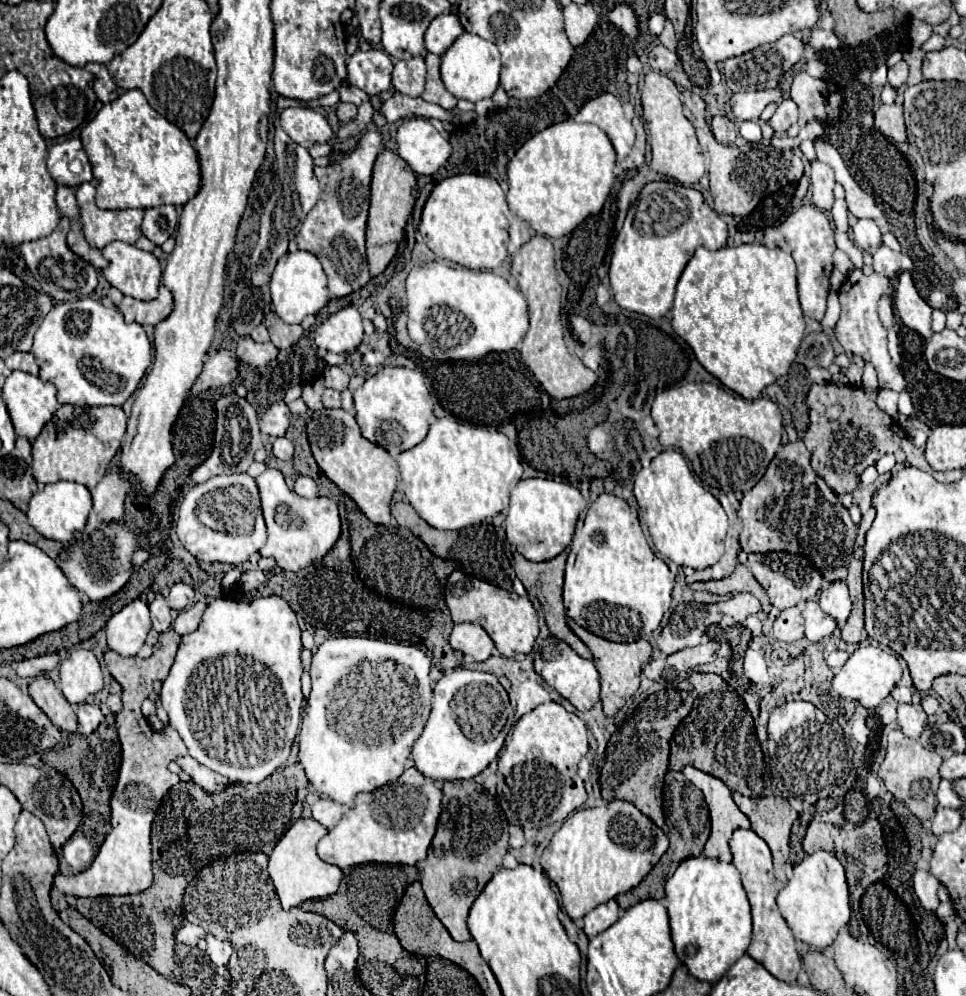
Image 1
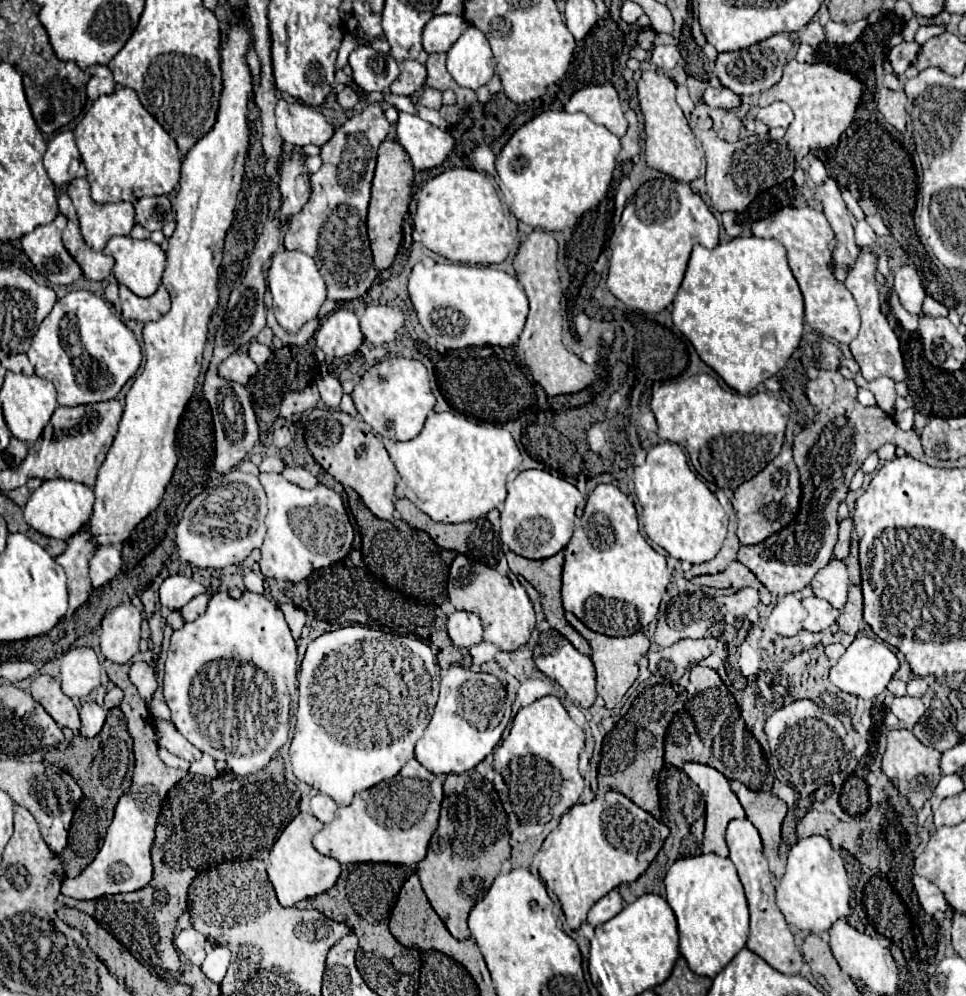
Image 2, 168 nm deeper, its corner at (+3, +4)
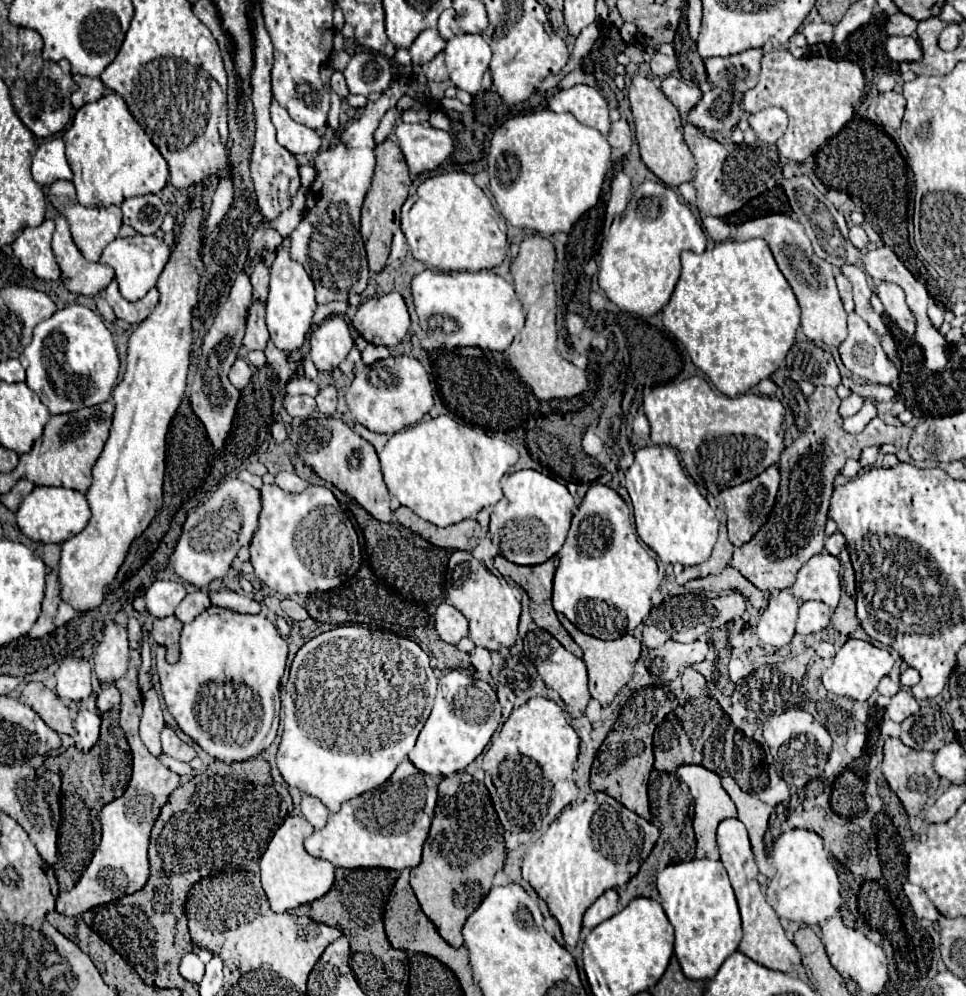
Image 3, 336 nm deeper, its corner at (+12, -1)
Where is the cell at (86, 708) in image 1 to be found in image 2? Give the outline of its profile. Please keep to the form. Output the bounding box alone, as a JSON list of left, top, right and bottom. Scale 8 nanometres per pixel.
[79,702,107,738]

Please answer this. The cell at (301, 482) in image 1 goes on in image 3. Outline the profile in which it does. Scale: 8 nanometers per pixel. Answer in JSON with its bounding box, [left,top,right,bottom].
[276,471,308,493]

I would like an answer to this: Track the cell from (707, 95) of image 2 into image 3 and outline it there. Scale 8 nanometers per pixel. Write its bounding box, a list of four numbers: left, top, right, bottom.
[662,77,702,113]

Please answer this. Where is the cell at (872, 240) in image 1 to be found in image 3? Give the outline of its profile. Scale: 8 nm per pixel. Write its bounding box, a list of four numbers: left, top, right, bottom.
[850,225,868,251]

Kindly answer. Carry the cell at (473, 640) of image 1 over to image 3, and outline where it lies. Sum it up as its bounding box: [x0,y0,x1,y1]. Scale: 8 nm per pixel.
[436,603,468,645]

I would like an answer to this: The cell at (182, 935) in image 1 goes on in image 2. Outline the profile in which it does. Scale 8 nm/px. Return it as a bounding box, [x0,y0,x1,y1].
[175,928,205,966]

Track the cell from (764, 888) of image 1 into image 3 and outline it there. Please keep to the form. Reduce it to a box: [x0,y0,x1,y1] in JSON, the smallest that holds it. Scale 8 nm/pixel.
[718,819,800,975]

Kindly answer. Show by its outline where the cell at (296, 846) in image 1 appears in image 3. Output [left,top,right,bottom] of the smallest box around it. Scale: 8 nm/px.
[260,817,334,913]

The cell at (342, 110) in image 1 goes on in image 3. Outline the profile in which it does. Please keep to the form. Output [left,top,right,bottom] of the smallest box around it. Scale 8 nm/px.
[330,71,350,99]

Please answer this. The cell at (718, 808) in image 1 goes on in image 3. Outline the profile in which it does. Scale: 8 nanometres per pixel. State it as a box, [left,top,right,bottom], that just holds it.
[676,765,736,859]

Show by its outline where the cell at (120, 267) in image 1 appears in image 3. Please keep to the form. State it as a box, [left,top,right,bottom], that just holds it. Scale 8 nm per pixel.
[100,235,172,301]

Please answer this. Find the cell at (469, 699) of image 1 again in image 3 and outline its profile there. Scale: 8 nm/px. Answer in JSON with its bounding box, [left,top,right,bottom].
[408,669,500,777]

